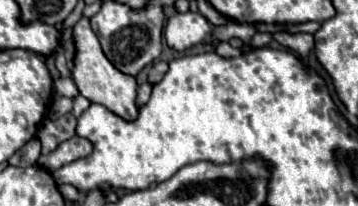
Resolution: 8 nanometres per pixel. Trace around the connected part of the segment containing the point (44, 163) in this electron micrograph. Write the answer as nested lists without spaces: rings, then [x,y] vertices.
[[[75,135],[75,137],[67,139],[67,141],[59,143],[57,149],[51,151],[49,155],[41,155],[39,157],[39,165],[53,173],[53,171],[57,171],[63,165],[69,165],[69,163],[73,163],[77,159],[87,157],[91,153],[91,149],[93,147],[91,147],[91,143],[87,139],[81,139],[81,137]]]

